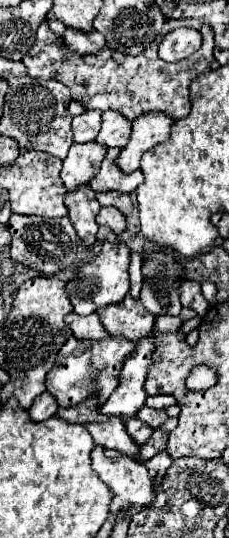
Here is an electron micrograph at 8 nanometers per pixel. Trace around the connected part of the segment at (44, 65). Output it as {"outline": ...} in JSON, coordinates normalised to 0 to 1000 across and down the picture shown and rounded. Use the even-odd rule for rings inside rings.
{"outline":[[[729,37],[712,59],[738,59],[773,48],[834,48],[878,59],[886,86],[869,97],[852,97],[834,108],[808,108],[790,115],[738,119],[694,108],[686,100],[686,78],[668,78],[642,97],[616,97],[598,104],[555,104],[528,97],[493,97],[476,89],[450,89],[424,104],[345,104],[319,100],[293,86],[258,86],[240,63],[223,59],[214,45],[188,41],[162,56],[162,74],[135,86],[135,93],[100,104],[100,119],[118,123],[127,141],[144,145],[249,145],[275,152],[301,167],[319,186],[354,190],[371,201],[432,201],[432,204],[511,204],[546,219],[590,223],[633,208],[703,204],[764,223],[825,212],[834,186],[825,186],[825,156],[843,145],[878,141],[886,134],[921,130],[930,108],[930,56],[904,41],[869,37]]]}

